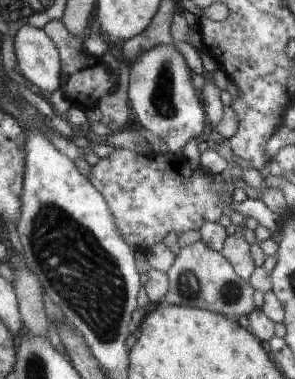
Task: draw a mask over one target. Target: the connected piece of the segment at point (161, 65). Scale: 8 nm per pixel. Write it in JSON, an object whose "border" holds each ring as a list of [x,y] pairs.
{"border":[[[175,42],[169,46],[155,46],[149,52],[139,54],[139,58],[130,65],[130,81],[127,86],[129,108],[135,113],[137,122],[147,132],[161,138],[169,153],[181,157],[189,138],[200,140],[206,137],[209,125],[198,90],[191,82],[189,69]]]}

